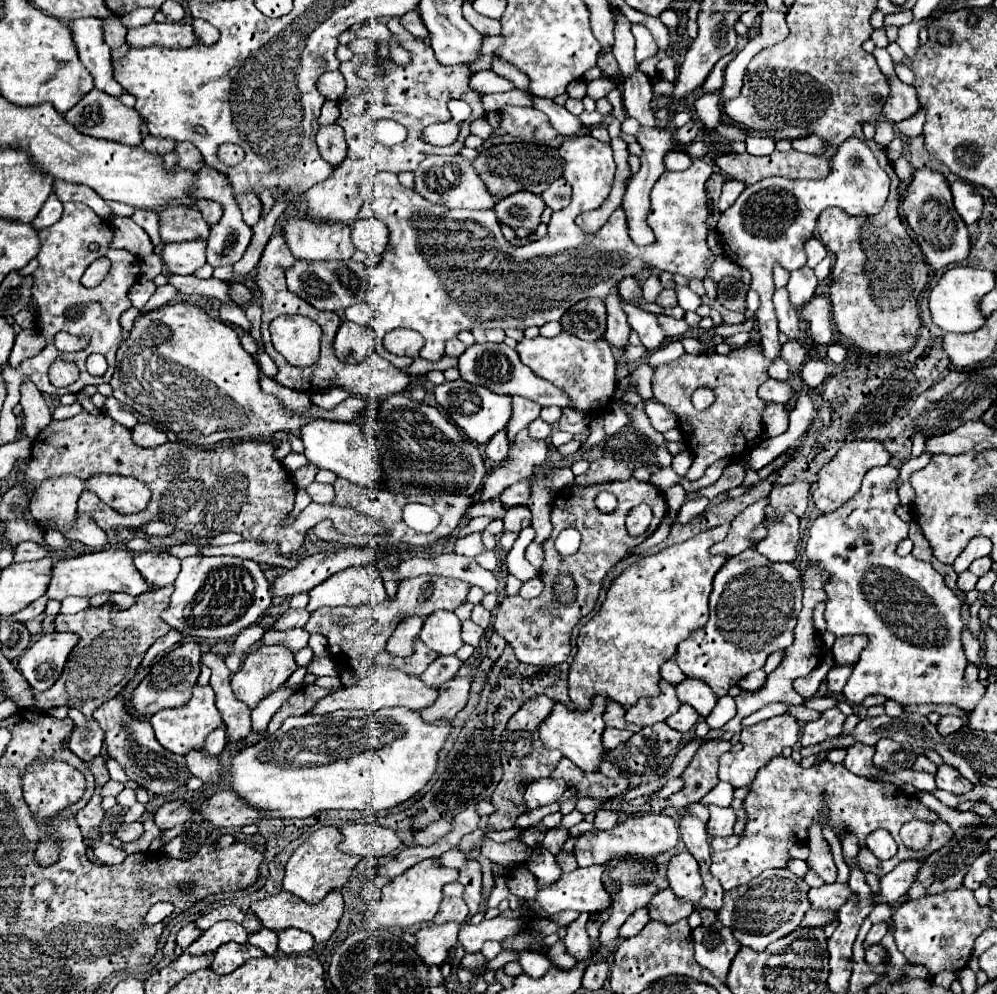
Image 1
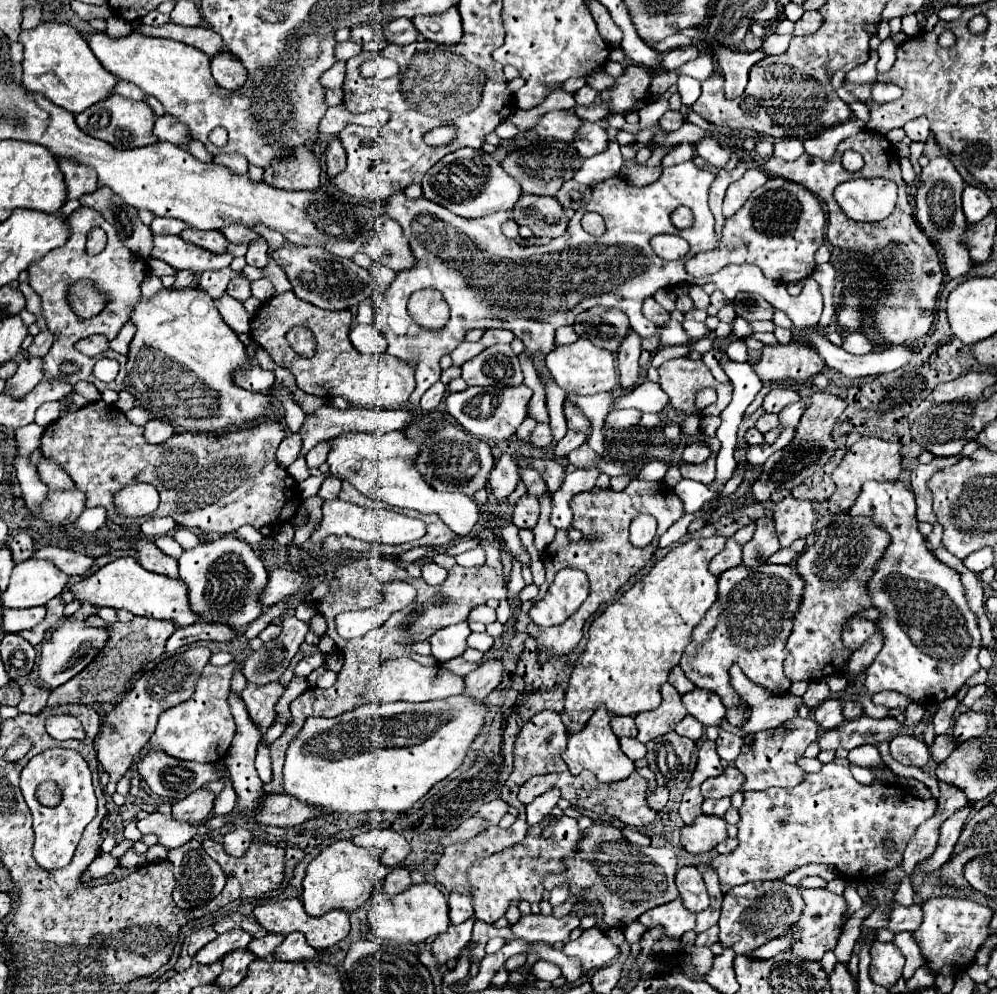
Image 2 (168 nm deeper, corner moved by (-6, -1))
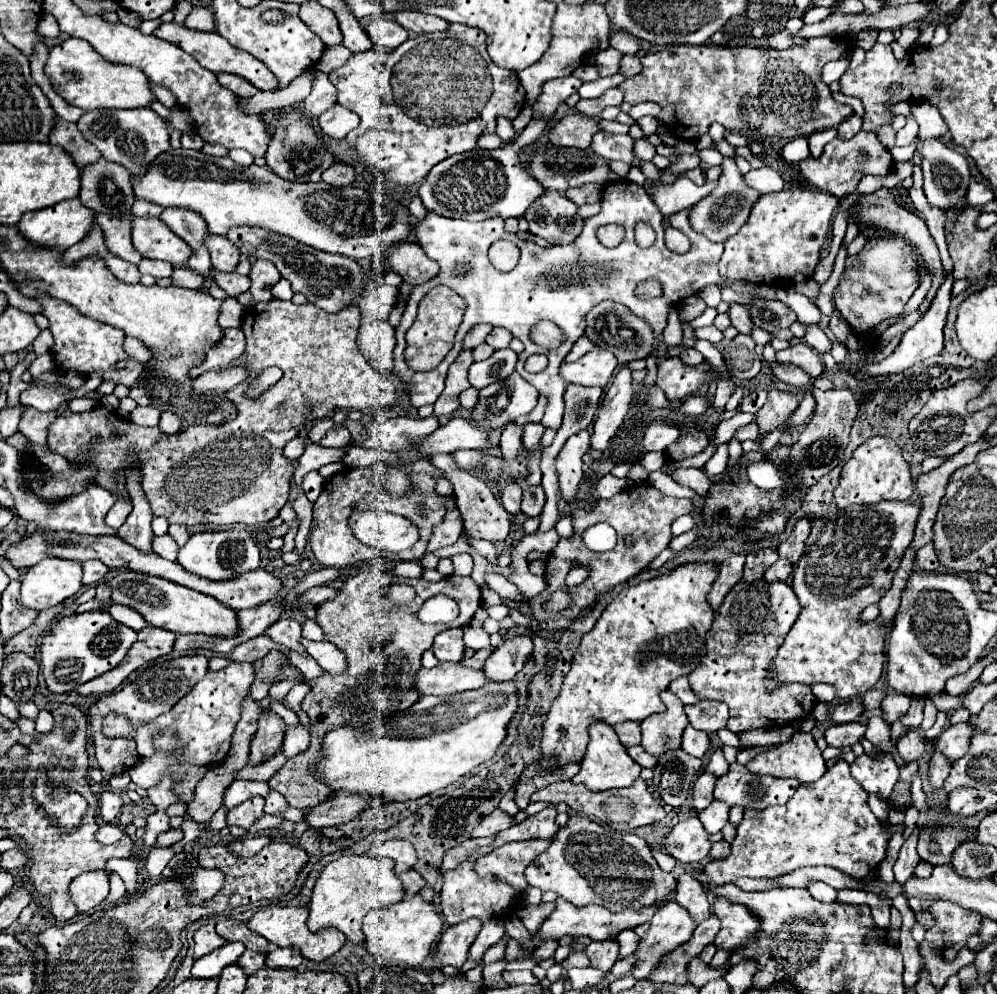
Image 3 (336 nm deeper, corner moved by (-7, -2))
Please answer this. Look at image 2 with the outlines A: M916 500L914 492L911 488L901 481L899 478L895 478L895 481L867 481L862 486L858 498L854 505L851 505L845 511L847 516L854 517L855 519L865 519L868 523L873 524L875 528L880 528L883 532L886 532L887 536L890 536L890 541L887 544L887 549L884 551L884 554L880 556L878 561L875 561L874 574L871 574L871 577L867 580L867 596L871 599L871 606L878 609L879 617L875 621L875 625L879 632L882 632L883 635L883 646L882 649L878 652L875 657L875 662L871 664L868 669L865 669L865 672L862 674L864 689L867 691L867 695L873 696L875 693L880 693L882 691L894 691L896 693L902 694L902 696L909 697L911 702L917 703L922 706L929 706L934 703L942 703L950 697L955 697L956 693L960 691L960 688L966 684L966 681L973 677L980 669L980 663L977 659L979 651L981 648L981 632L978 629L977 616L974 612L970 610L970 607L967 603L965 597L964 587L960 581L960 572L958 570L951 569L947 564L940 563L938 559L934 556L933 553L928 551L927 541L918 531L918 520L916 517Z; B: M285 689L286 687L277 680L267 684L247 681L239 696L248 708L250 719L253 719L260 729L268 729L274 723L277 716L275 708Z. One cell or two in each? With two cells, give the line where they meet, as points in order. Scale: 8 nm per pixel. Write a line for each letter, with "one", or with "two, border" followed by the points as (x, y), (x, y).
A: one
B: one

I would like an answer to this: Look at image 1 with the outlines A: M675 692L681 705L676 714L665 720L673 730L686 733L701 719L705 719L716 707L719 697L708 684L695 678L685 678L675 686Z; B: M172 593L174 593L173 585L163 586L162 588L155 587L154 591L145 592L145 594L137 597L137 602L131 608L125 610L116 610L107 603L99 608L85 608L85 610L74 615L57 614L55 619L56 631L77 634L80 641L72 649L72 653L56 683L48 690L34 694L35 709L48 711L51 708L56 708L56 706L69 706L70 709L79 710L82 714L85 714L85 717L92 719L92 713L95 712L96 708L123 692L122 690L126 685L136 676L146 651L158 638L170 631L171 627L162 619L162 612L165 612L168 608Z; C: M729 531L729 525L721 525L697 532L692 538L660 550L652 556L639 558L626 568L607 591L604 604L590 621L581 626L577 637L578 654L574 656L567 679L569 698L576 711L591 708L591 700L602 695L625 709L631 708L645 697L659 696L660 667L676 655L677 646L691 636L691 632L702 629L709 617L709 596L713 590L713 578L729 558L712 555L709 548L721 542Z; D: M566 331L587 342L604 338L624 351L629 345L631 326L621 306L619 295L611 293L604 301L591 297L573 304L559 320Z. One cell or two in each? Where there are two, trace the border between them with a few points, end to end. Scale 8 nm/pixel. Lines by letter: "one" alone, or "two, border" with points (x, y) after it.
A: two, border (681, 704), (687, 703), (701, 718)
B: one
C: one
D: two, border (604, 301), (606, 309), (604, 337)

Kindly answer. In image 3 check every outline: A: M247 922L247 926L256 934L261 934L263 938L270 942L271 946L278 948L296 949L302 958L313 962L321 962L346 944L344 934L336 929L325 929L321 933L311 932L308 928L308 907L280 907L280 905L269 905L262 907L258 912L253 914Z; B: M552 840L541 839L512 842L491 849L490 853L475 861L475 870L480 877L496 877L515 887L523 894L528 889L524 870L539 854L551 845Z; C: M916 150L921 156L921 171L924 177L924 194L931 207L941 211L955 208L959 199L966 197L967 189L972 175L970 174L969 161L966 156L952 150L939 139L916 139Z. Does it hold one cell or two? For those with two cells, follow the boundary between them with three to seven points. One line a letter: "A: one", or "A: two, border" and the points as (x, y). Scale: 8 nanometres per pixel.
A: one
B: one
C: one

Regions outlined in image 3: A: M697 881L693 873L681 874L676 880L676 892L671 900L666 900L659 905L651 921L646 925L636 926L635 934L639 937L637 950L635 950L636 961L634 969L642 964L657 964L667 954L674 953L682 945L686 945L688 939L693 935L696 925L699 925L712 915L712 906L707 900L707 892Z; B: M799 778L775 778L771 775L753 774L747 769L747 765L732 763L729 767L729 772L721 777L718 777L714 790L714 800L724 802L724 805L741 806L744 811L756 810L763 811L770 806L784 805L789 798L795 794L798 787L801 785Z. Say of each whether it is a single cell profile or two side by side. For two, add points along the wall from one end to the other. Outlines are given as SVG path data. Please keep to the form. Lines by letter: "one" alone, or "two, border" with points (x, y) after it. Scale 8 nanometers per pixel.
A: two, border (671, 899), (681, 906), (696, 924)
B: one

